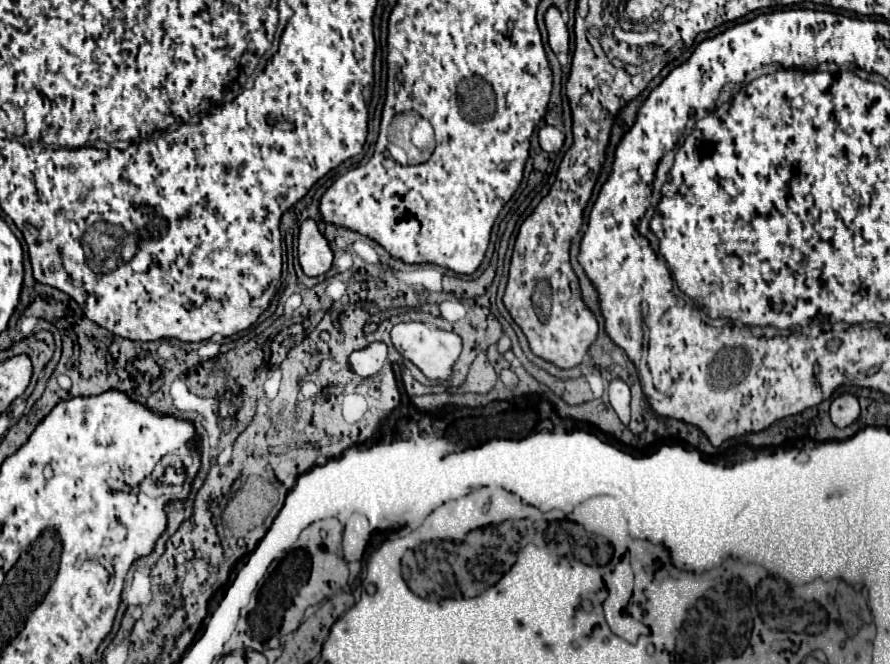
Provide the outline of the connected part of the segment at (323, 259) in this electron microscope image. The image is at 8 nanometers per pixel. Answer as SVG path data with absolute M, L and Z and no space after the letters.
M307 219L300 225L298 259L307 276L325 274L331 268L333 250L325 236L319 232L315 220Z

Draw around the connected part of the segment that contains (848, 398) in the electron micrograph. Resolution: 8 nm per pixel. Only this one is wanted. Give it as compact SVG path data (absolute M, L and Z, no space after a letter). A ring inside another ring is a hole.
M841 394L837 396L833 402L831 402L831 408L829 408L829 414L831 414L831 420L835 426L839 428L845 428L849 424L853 424L859 416L861 408L859 408L859 402L855 396L851 394Z

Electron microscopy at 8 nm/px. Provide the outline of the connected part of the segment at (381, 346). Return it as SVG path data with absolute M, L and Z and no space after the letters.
M371 342L365 348L351 352L349 364L355 374L359 374L361 378L367 378L367 376L373 376L381 370L385 358L387 358L387 344L385 342Z

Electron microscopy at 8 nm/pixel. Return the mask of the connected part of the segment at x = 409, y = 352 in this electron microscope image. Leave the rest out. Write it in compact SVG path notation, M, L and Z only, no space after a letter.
M401 322L393 326L391 330L391 340L395 348L409 358L427 378L431 380L449 380L451 378L451 366L461 354L461 338L455 332L445 332L437 330L433 324L423 324L423 322Z

